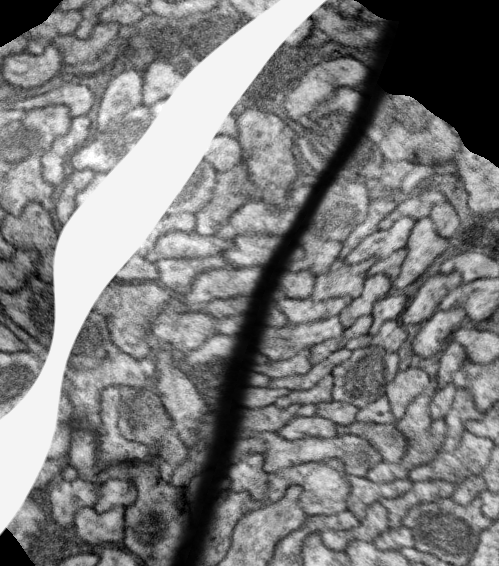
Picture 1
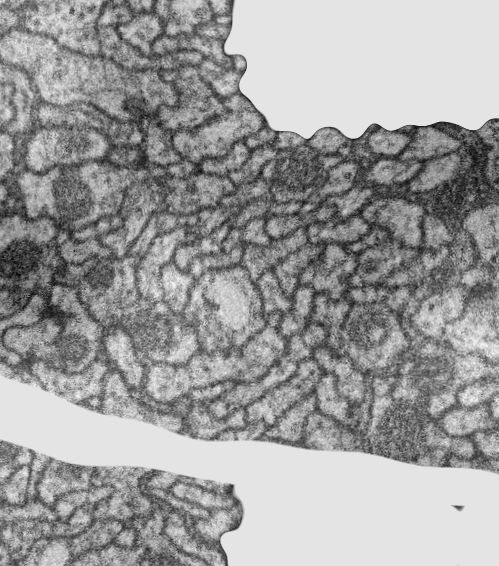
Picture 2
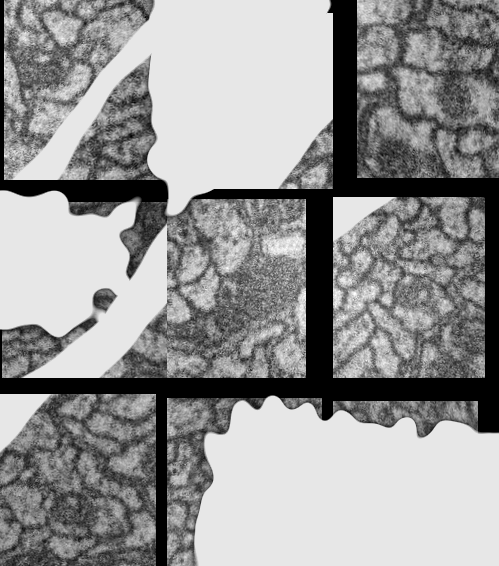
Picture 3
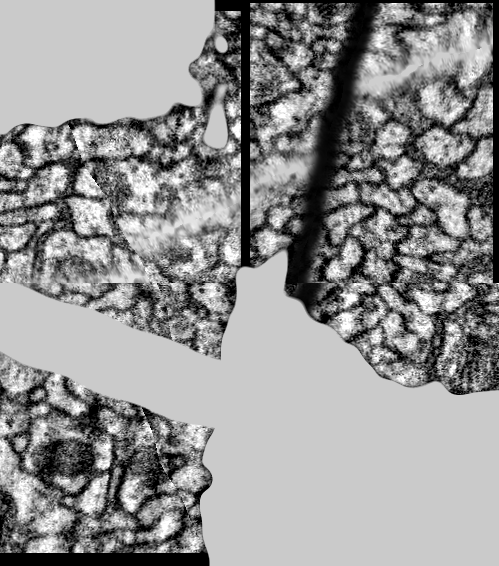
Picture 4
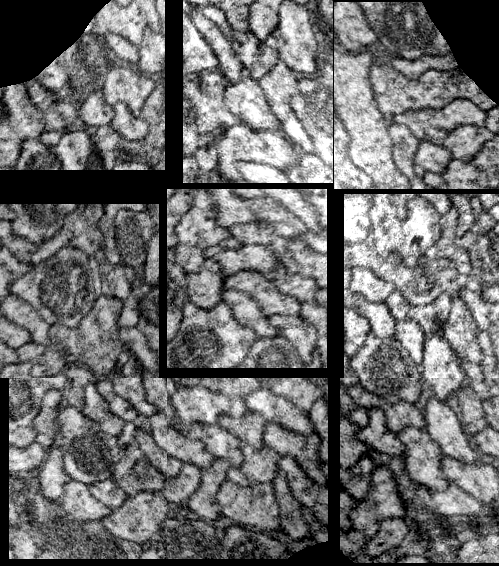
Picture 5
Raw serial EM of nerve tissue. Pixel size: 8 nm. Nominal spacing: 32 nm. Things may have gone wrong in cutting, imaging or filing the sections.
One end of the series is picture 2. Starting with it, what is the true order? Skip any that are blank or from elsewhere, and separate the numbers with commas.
2, 4, 3, 1, 5

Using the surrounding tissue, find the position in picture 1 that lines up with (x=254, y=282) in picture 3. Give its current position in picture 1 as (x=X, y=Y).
(x=259, y=87)

